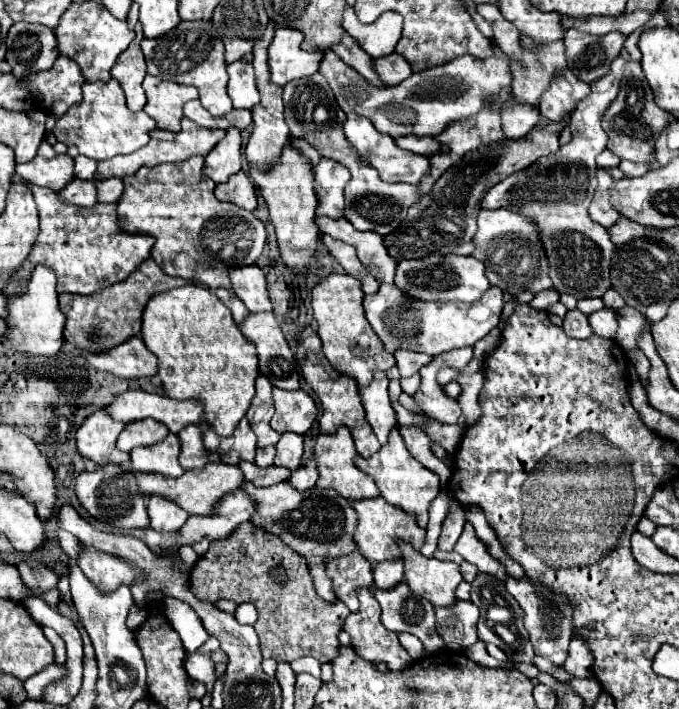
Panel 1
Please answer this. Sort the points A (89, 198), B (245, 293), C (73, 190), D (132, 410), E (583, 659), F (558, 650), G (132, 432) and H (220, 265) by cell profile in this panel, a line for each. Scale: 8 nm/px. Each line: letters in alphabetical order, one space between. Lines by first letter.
A C
B
D
E
F
G
H

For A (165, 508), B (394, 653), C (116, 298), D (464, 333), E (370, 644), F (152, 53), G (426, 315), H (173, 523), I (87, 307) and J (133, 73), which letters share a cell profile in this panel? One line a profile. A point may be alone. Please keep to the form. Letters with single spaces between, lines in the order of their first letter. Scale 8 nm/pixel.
A H
B E
C I
D G
F
J

